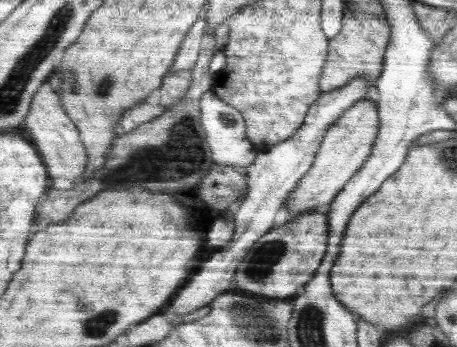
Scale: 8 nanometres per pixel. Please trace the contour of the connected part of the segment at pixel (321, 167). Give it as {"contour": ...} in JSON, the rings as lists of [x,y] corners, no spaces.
{"contour":[[[375,97],[363,98],[348,108],[335,121],[335,124],[325,131],[321,146],[309,171],[299,180],[281,211],[276,214],[274,229],[289,223],[290,216],[295,216],[299,212],[314,211],[329,206],[345,188],[347,181],[351,180],[351,177],[359,172],[359,169],[363,168],[363,165],[369,160],[378,140],[380,128],[381,120],[377,114]]]}

